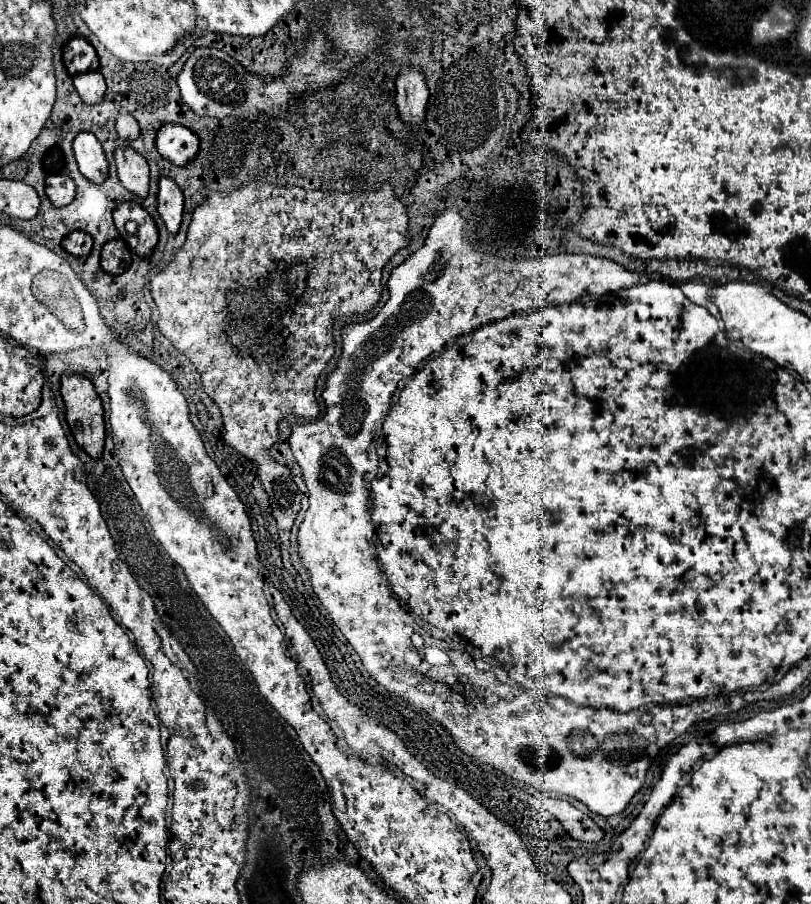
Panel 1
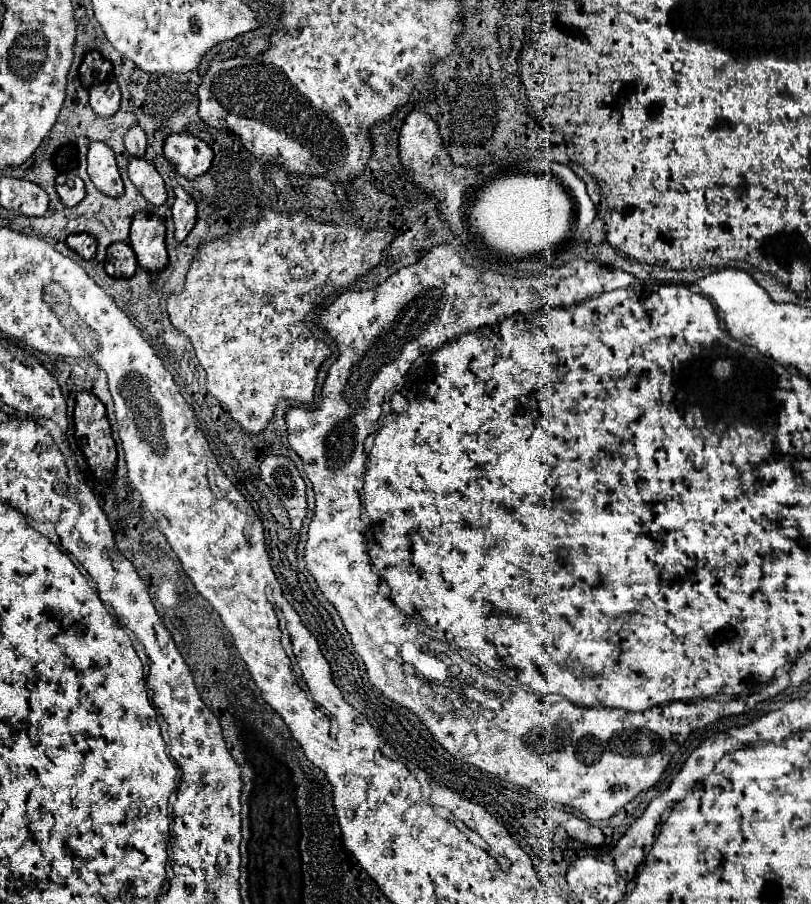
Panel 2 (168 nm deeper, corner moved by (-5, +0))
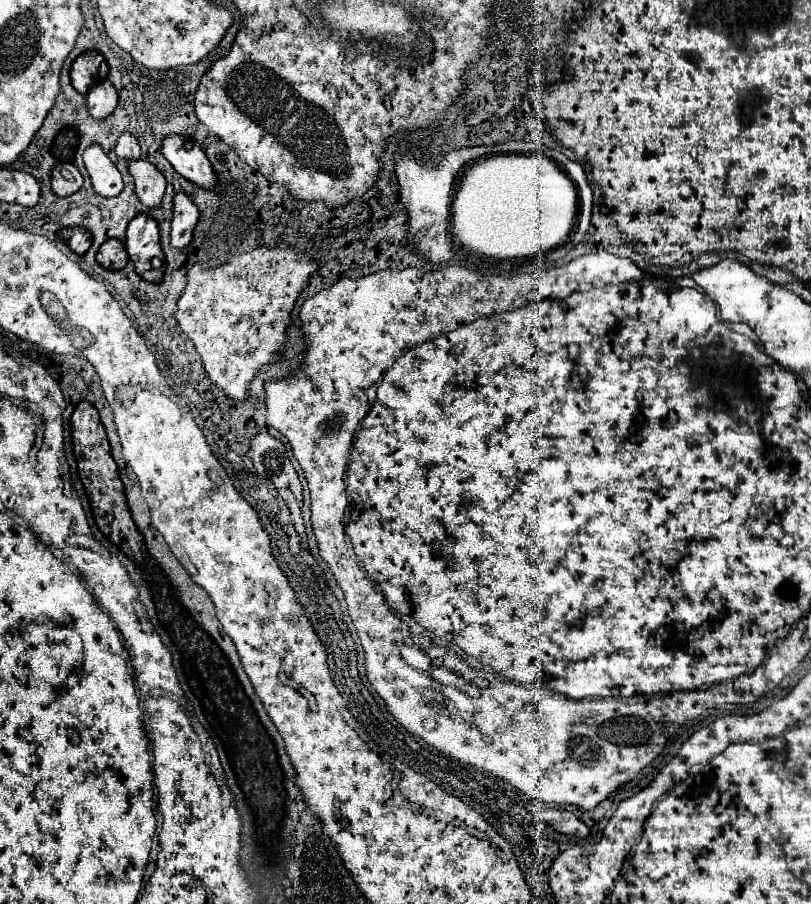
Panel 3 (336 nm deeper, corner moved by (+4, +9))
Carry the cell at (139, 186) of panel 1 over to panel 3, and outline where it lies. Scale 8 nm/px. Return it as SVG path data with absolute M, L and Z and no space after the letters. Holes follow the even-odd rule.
M130 160L128 170L134 176L138 200L148 208L156 208L162 202L164 188L166 188L164 176L148 160Z

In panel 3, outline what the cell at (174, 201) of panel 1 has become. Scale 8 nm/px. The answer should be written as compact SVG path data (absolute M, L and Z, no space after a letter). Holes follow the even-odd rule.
M178 192L174 196L174 218L172 218L172 230L170 230L170 244L174 248L184 248L190 244L192 230L198 222L200 210L184 192Z

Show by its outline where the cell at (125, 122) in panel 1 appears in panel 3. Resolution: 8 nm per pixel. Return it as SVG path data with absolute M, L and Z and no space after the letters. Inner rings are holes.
M124 132L124 134L118 138L118 144L116 144L114 152L116 152L118 158L134 160L134 158L140 158L140 144L138 144L138 140L136 140L130 132Z

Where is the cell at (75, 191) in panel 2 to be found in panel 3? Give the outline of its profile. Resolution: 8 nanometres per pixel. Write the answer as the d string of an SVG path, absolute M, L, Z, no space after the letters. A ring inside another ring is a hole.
M60 162L52 170L52 192L56 196L70 196L82 188L82 174L70 162Z

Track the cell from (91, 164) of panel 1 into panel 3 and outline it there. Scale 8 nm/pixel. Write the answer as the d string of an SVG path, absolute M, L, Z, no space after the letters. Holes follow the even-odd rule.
M92 144L84 150L84 164L90 174L92 186L100 196L118 196L124 188L122 174L112 164L112 160L104 154L98 144Z

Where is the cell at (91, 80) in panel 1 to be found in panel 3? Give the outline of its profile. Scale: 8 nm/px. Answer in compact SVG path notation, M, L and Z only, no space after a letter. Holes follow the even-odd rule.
M104 80L88 90L86 104L94 118L106 118L118 104L118 92L108 80Z

